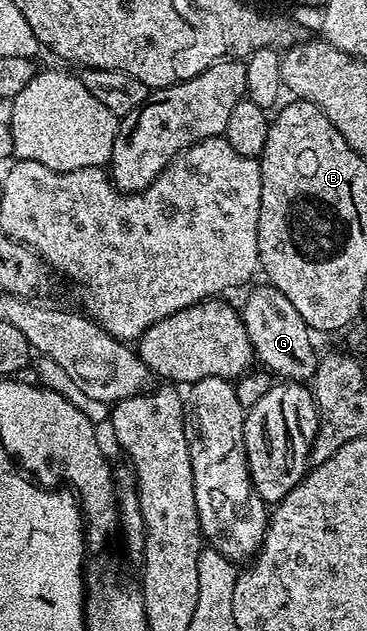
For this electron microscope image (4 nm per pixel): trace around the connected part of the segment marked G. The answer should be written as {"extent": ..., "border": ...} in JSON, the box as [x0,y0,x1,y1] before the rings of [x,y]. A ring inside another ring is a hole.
{"extent":[240,283,319,383],"border":[[[268,283],[256,285],[248,290],[250,293],[245,297],[245,309],[240,310],[241,321],[245,324],[245,330],[253,344],[254,358],[278,378],[302,383],[312,382],[313,376],[317,374],[319,353],[313,350],[309,325],[303,315],[295,311],[283,291]]]}

